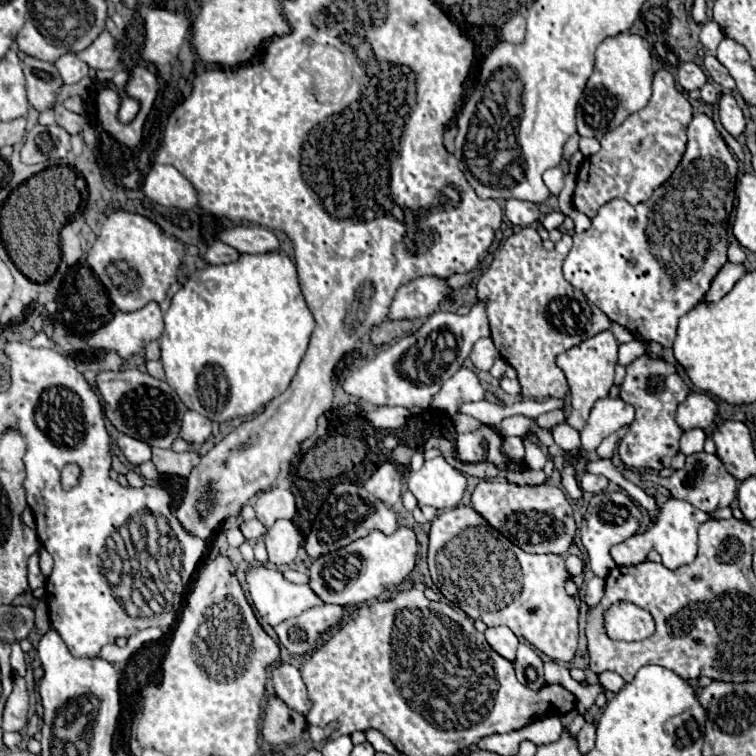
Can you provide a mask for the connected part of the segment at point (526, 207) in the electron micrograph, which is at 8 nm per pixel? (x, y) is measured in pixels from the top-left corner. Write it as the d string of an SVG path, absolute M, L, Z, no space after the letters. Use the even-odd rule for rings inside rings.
M508 199L506 207L504 207L504 213L518 227L534 225L538 221L538 215L540 215L540 211L534 203L520 201L520 199Z

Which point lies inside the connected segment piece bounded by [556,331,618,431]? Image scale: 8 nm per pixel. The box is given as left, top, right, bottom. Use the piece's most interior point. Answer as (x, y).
(589, 367)

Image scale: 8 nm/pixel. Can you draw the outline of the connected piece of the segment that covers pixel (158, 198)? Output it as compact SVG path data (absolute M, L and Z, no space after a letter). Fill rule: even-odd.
M154 163L144 179L144 193L148 199L164 207L190 209L198 203L192 183L172 165Z

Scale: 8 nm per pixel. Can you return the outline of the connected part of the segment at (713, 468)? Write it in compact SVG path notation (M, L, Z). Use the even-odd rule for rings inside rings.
M702 451L702 453L688 455L686 465L682 469L674 471L672 477L658 479L658 483L662 487L666 487L672 497L684 499L684 501L692 503L696 509L704 511L704 513L712 513L716 509L728 507L736 499L736 483L738 481L724 469L722 461L716 455L708 455L708 453Z

